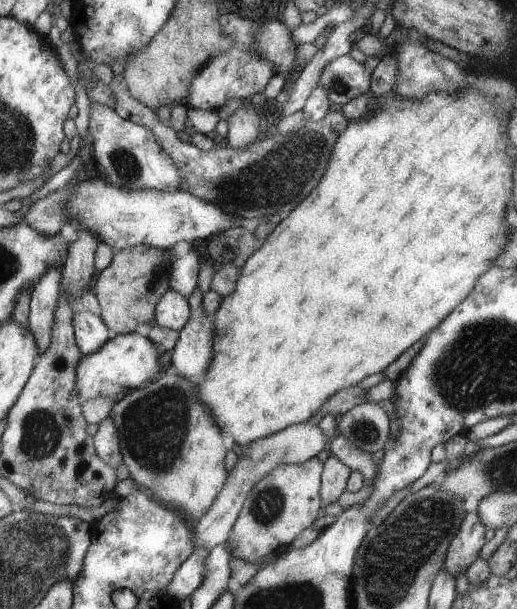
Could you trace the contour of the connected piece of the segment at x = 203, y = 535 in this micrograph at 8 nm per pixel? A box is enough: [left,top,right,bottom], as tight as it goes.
[193,422,328,551]

